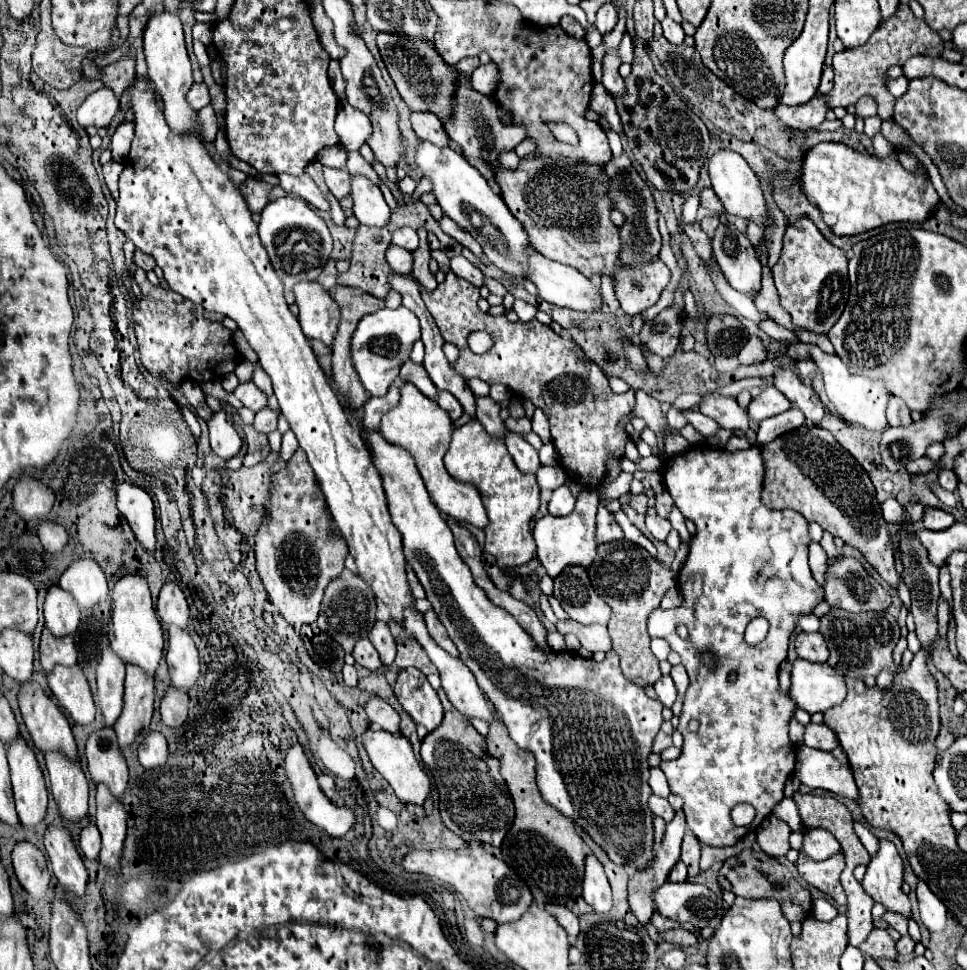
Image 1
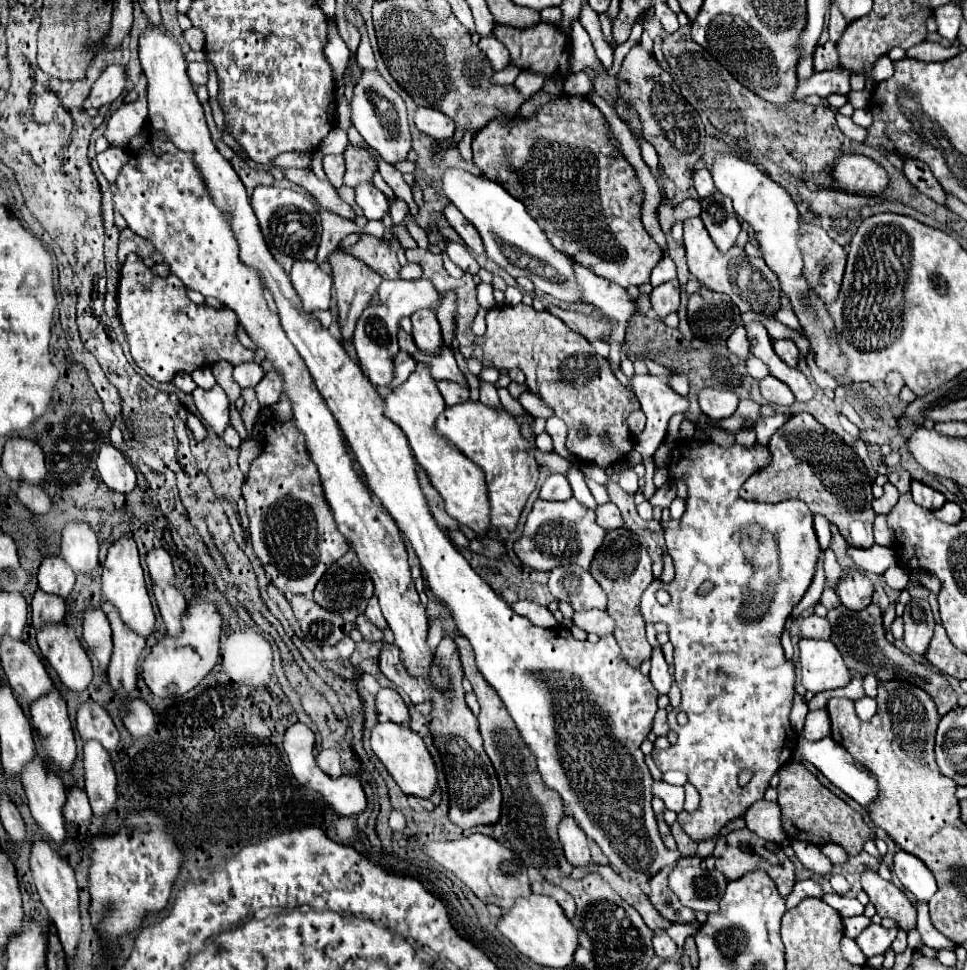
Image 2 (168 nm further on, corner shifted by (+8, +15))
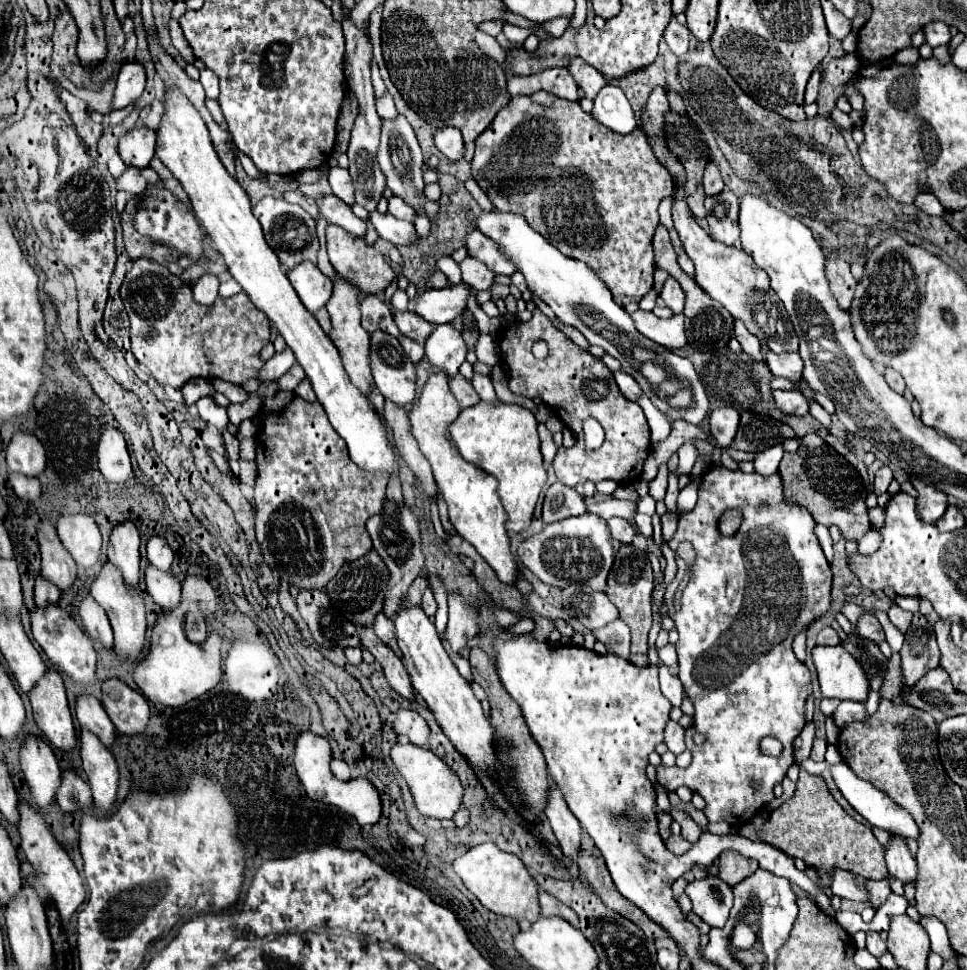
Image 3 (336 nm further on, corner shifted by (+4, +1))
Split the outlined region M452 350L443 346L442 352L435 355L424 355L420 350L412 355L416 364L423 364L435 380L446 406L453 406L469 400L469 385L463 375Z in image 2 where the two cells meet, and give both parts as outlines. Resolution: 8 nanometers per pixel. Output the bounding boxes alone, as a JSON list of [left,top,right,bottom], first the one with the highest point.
[[412,346,469,388],[436,380,469,406]]

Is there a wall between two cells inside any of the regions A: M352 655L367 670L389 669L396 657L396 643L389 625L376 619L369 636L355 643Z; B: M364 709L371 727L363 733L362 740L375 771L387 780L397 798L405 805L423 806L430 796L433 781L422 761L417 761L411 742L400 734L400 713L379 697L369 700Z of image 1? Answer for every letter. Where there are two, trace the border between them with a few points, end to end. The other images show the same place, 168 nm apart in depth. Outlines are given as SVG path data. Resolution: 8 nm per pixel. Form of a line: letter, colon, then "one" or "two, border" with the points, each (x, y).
A: two, border (368, 636), (376, 652), (383, 667)
B: two, border (371, 726), (385, 730), (399, 734)

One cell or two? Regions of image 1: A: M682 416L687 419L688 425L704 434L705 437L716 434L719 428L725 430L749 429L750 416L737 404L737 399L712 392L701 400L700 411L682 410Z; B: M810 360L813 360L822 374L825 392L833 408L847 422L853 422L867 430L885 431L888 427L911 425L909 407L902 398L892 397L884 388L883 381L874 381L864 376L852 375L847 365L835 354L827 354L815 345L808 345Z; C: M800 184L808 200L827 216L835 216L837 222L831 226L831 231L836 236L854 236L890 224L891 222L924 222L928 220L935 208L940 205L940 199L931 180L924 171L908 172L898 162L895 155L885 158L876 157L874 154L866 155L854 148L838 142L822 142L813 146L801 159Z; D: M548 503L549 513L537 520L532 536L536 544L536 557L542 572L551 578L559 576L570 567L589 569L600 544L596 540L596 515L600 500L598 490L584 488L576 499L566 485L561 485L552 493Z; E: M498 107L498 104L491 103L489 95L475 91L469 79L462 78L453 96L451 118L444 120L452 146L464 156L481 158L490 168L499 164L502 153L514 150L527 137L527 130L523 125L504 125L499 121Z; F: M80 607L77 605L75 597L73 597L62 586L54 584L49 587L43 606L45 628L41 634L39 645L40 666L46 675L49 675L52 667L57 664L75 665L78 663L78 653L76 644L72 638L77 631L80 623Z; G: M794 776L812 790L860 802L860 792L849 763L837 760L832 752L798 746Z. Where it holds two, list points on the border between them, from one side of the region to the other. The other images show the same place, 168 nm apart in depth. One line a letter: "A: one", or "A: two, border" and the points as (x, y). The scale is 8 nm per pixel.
A: two, border (700, 410), (710, 418), (720, 427)
B: two, border (892, 397), (886, 403), (885, 408), (888, 426)
C: one
D: two, border (576, 499), (574, 507), (566, 515), (548, 514)
E: one
F: two, border (45, 627), (57, 636), (69, 635), (71, 637)
G: one

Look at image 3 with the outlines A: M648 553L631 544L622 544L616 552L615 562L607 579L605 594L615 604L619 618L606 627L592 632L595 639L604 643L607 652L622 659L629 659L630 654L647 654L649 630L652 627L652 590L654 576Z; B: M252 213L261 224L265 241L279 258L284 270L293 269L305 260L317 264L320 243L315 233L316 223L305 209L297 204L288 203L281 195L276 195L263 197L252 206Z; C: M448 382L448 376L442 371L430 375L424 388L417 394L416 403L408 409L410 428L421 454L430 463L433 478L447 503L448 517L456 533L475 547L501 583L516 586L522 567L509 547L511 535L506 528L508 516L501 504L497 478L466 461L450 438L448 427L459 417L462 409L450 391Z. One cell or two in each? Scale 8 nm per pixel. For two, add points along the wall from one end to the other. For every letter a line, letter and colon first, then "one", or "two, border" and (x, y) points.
A: two, border (619, 618), (629, 628), (630, 653)
B: one
C: one

